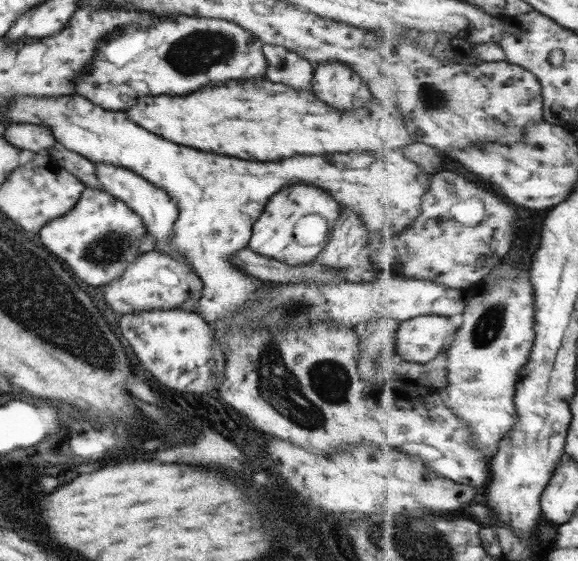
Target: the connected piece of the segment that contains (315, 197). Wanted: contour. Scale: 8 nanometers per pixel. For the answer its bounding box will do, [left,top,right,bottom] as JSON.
[246,185,339,266]

